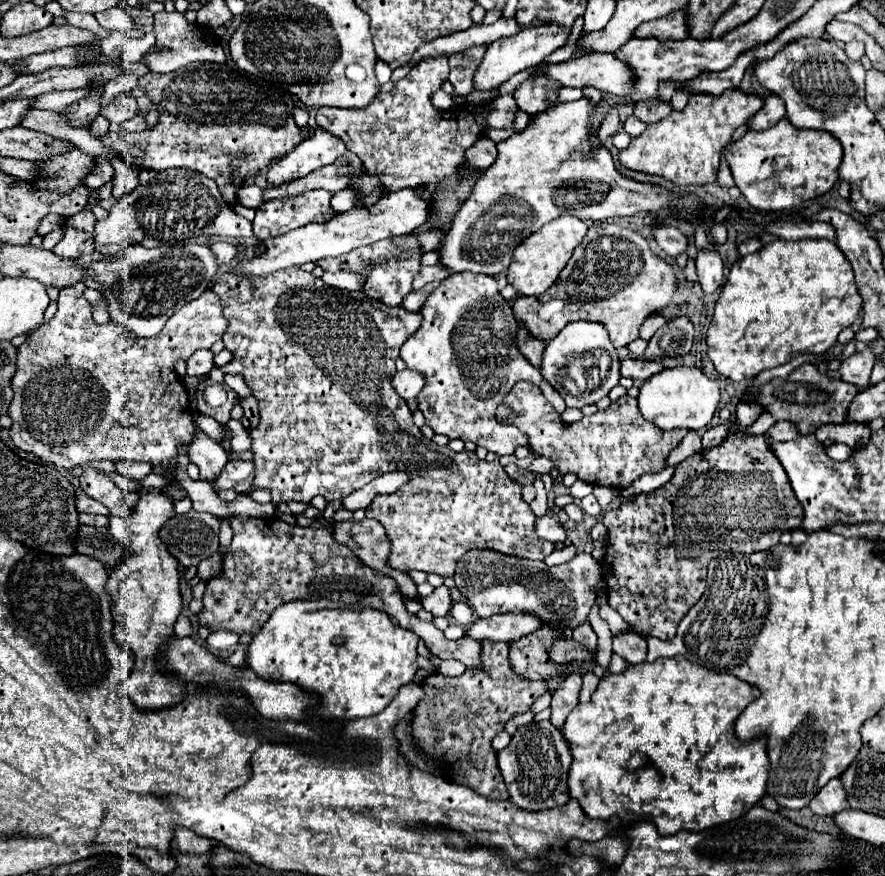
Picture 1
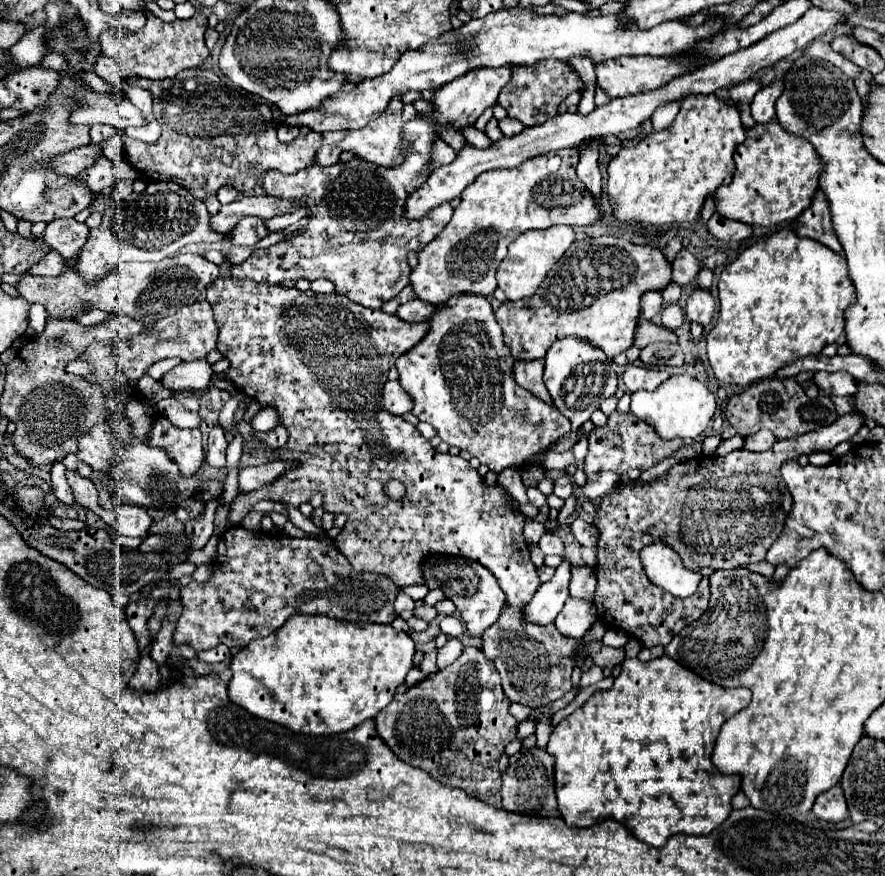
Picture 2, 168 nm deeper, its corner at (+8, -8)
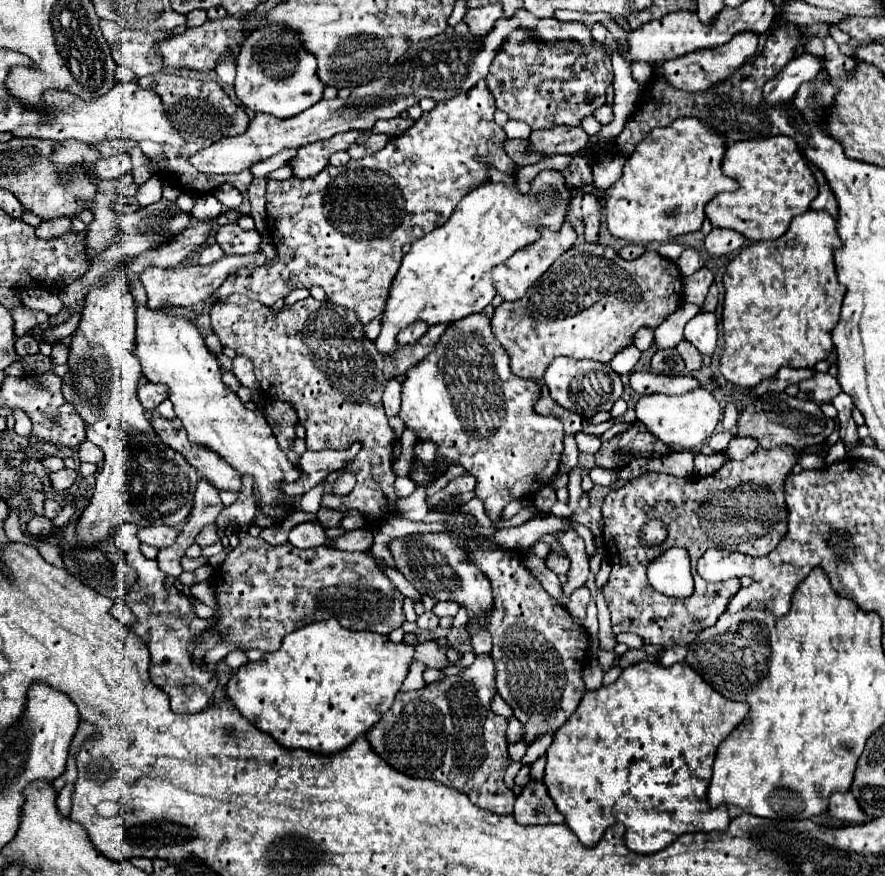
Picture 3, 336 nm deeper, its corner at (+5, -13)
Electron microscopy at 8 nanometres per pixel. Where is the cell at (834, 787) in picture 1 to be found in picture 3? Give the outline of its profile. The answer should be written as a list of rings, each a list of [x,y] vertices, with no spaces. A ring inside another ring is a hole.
[[[835,792],[829,796],[829,808],[827,812],[833,818],[839,818],[849,824],[857,824],[865,820],[865,814],[859,810],[859,804],[855,802],[851,792]]]

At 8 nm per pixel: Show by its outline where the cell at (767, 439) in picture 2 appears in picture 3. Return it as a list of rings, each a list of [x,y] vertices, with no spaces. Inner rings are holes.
[[[733,438],[727,446],[727,456],[731,460],[743,460],[747,456],[751,456],[755,450],[759,448],[759,442],[755,438]]]

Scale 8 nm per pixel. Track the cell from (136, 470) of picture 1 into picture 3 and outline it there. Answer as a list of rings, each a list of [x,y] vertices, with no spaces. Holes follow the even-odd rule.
[[[83,440],[79,444],[79,462],[93,462],[95,464],[95,456],[101,458],[101,450],[93,442]]]

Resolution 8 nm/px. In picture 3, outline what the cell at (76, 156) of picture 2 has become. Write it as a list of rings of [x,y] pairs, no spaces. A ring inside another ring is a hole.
[[[121,152],[121,154],[115,154],[111,158],[99,158],[93,164],[91,174],[99,180],[115,180],[129,170],[131,170],[131,158],[127,152]]]

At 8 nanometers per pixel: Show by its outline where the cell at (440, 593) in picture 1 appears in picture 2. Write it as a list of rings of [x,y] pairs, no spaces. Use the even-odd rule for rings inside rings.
[[[418,605],[416,609],[414,609],[414,615],[418,617],[418,619],[424,619],[426,623],[430,623],[430,621],[434,621],[436,619],[436,609],[434,607],[430,607],[430,605]]]

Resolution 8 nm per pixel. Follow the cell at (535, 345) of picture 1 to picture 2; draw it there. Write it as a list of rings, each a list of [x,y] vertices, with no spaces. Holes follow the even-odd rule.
[[[516,361],[514,377],[516,377],[516,383],[520,383],[524,389],[528,389],[538,399],[548,401],[548,405],[552,405],[552,397],[542,383],[542,369],[544,369],[542,361],[528,361],[528,363]]]

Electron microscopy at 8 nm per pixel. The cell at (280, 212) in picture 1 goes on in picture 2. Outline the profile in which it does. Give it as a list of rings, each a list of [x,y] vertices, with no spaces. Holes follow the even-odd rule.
[[[244,217],[236,223],[236,227],[230,231],[232,245],[246,245],[254,247],[262,237],[266,237],[270,231],[264,227],[260,217]]]

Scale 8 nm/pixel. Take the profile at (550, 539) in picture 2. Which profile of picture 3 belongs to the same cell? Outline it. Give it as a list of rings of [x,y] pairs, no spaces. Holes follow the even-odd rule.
[[[549,552],[545,564],[547,564],[547,568],[553,570],[557,576],[567,574],[567,570],[569,570],[569,558],[567,558],[563,552]]]

